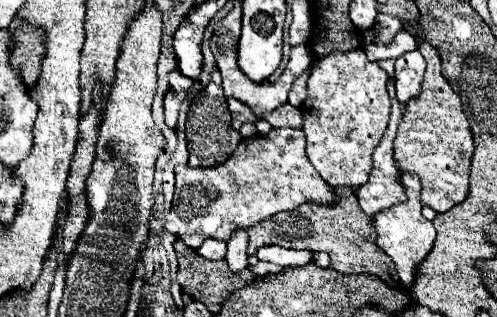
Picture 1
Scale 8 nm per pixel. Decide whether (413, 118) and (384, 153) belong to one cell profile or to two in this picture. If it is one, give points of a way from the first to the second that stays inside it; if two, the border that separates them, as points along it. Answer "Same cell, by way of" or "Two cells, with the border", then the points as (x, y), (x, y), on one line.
Two cells, with the border (398, 167), (396, 160), (394, 159), (395, 151), (393, 149), (393, 143), (397, 136), (400, 120), (403, 116), (404, 106)

